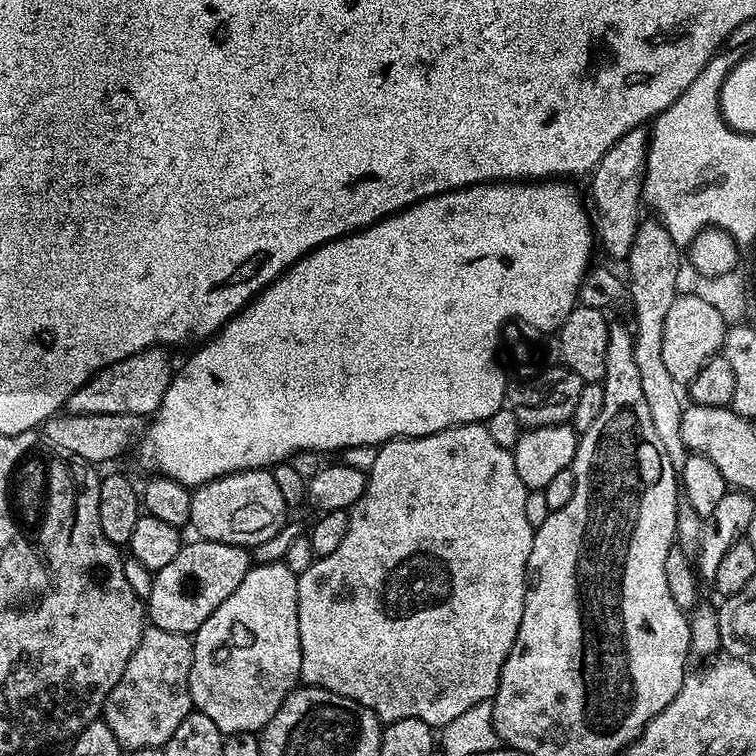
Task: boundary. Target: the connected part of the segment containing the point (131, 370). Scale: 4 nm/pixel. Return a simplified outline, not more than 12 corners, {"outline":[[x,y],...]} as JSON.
{"outline":[[163,347],[135,352],[91,376],[71,415],[151,417],[174,364]]}

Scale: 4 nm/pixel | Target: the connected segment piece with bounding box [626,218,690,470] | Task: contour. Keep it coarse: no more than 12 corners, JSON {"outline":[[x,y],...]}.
{"outline":[[641,219],[626,261],[634,362],[658,440],[677,470],[685,385],[662,362],[682,248]]}

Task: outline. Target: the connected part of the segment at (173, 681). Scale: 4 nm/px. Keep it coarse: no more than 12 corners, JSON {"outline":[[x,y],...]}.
{"outline":[[145,627],[104,724],[164,748],[190,694],[193,637]]}

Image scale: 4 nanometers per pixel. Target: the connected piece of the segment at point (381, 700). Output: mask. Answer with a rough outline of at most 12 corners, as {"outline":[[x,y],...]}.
{"outline":[[484,422],[376,448],[296,578],[300,678],[491,701],[530,490]]}

